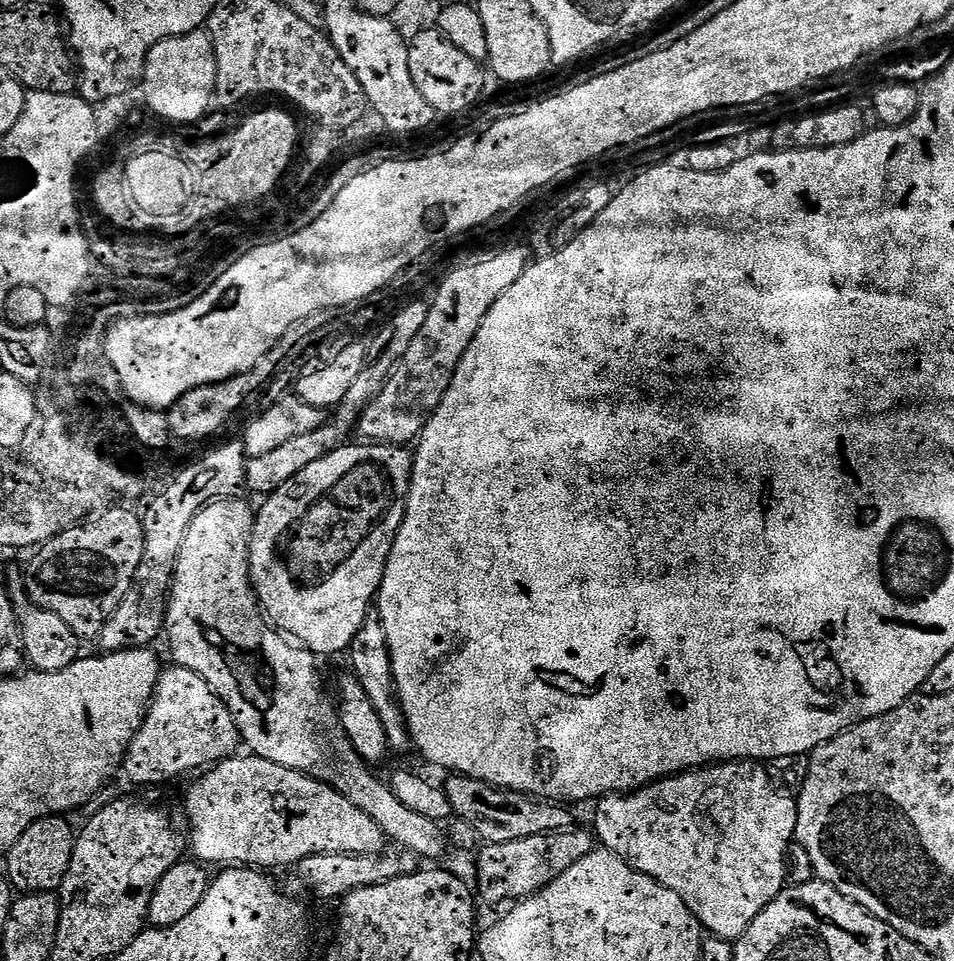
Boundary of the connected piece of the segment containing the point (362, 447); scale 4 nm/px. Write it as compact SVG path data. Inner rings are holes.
M361 442L362 444L345 443L343 448L334 450L326 454L326 458L318 458L318 462L306 466L302 474L294 474L290 482L286 482L275 492L267 497L268 500L261 508L258 508L256 526L252 533L252 543L250 545L250 575L254 581L255 591L258 599L265 609L272 611L271 619L283 631L294 634L302 638L302 642L308 644L308 649L316 653L317 657L332 656L335 652L347 653L351 649L354 638L358 630L370 618L371 610L374 608L374 601L379 597L380 584L384 581L384 571L388 566L388 559L392 553L392 547L396 541L398 530L404 521L406 506L408 505L408 495L412 489L412 466L414 456L407 447L399 444Z

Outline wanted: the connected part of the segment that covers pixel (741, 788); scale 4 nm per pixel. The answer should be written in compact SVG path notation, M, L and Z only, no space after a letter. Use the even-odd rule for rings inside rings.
M730 760L727 762L713 762L707 766L693 768L675 773L671 776L653 780L635 790L625 790L619 794L605 794L599 797L596 808L596 824L594 832L599 843L607 851L617 852L617 854L628 861L633 868L639 872L645 872L650 878L654 878L658 883L664 884L688 903L688 909L696 915L697 920L705 929L708 928L713 937L729 942L735 942L758 918L758 914L767 904L769 904L786 887L786 873L788 872L788 849L794 843L796 835L796 796L791 791L785 790L774 779L773 773L768 772L763 763L754 760Z

